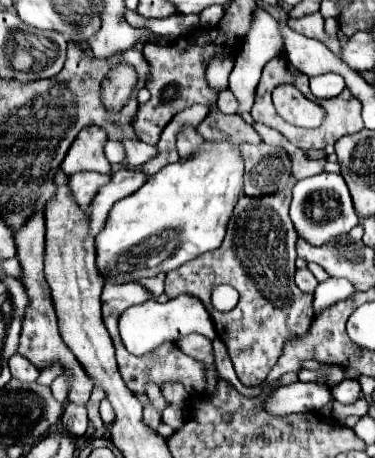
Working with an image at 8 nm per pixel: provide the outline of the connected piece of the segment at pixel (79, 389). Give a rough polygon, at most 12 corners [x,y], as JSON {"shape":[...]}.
{"shape":[[44,213],[16,233],[30,297],[18,353],[38,369],[60,361],[68,399],[86,405],[92,381],[58,333],[44,279]]}

